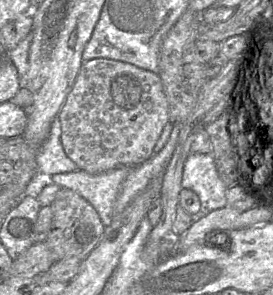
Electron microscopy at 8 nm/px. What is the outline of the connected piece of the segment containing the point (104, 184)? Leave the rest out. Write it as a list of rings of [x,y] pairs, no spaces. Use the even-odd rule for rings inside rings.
[[[118,167],[98,174],[77,169],[73,172],[55,174],[51,181],[85,198],[95,208],[107,227],[115,217],[114,205],[122,183],[133,168]]]

